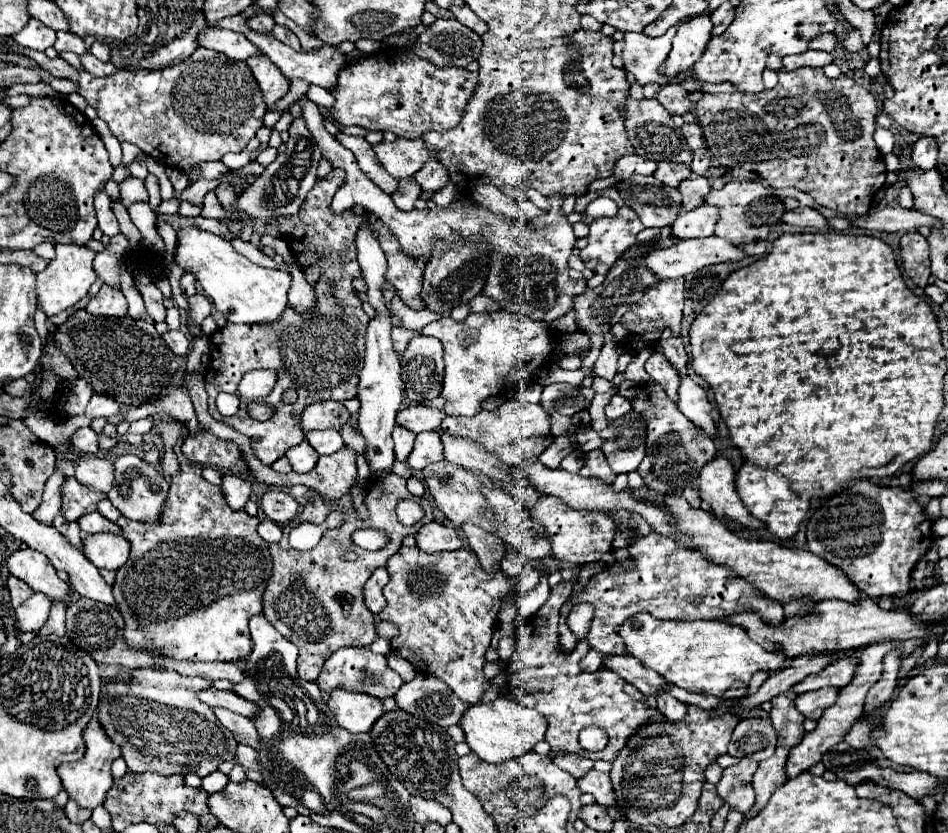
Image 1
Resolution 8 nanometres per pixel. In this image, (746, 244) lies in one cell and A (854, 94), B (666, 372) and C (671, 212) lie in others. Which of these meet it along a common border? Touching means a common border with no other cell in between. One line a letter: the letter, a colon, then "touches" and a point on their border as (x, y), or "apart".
A: touches (766, 184)
B: apart
C: apart

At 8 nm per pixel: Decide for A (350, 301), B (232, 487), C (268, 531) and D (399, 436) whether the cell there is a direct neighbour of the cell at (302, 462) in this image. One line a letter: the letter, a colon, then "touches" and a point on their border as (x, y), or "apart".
A: touches (294, 446)
B: apart
C: apart
D: apart

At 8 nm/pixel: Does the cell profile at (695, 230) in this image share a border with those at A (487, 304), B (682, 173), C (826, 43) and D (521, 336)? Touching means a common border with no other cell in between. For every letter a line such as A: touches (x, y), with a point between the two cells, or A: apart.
A: apart
B: apart
C: apart
D: apart

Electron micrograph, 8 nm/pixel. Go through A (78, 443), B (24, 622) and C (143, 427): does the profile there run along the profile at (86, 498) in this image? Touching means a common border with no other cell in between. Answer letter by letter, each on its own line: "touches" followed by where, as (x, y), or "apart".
A: apart
B: apart
C: apart

